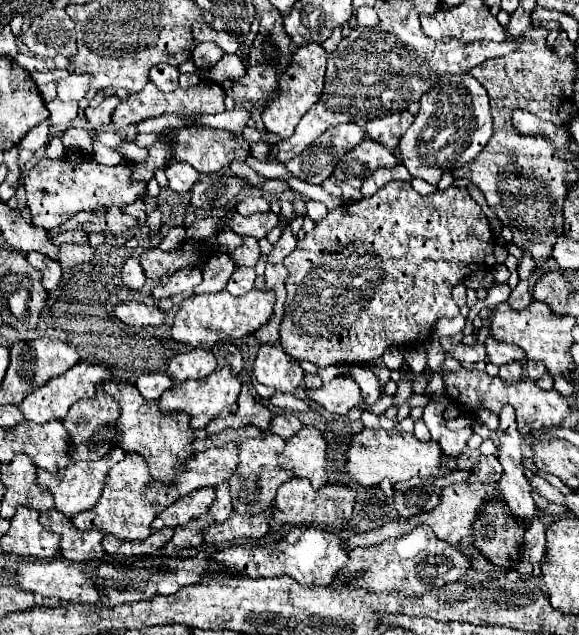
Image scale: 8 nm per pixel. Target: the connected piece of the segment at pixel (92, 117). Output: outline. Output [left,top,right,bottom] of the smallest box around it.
[84,96,118,128]

